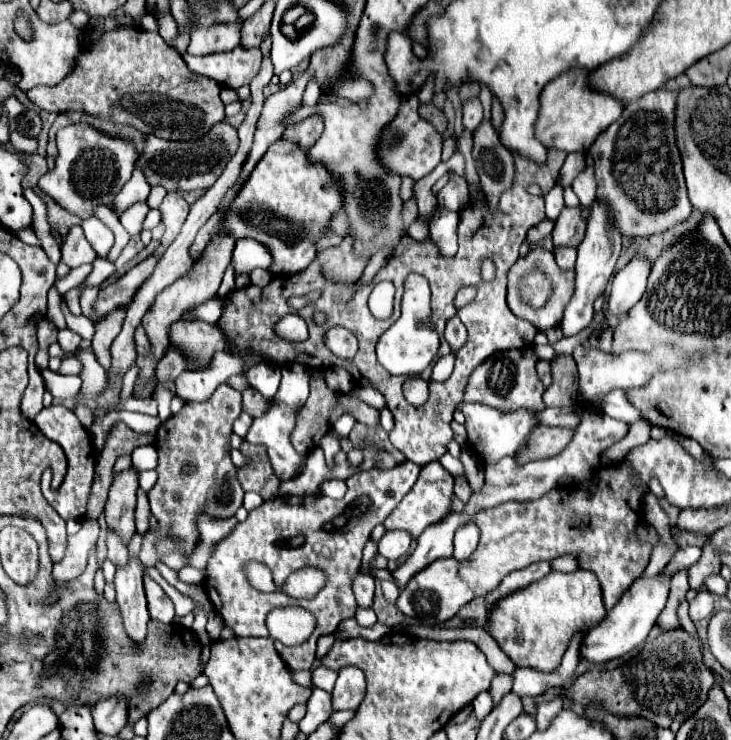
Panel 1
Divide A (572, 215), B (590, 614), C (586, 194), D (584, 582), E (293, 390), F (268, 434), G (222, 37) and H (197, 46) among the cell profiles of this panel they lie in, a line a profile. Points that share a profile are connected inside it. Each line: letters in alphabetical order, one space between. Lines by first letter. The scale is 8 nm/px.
A
B D
C
E F
G H

